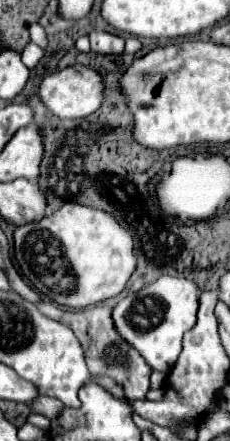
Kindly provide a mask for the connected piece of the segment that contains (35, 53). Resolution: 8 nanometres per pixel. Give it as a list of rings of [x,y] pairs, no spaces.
[[[29,43],[29,45],[23,49],[21,59],[23,59],[23,63],[25,63],[29,69],[35,69],[37,63],[39,63],[39,59],[41,59],[43,55],[45,55],[45,51],[43,51],[41,47],[37,47],[35,43]]]

